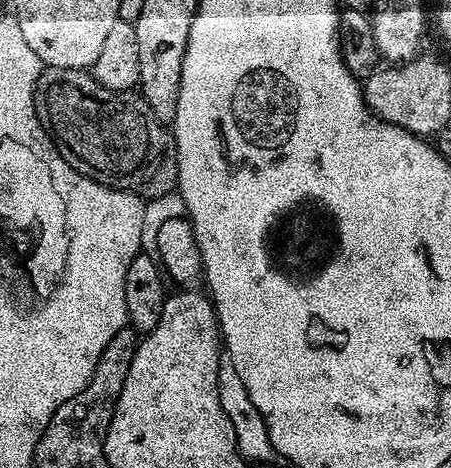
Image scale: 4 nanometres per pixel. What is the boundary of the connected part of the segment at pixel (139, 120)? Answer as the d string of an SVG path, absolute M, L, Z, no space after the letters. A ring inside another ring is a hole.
M46 67L34 90L34 104L42 127L54 139L58 150L67 155L74 169L107 187L127 190L143 197L166 195L178 181L178 150L171 128L161 123L148 109L137 90L113 91L100 85L89 70Z

